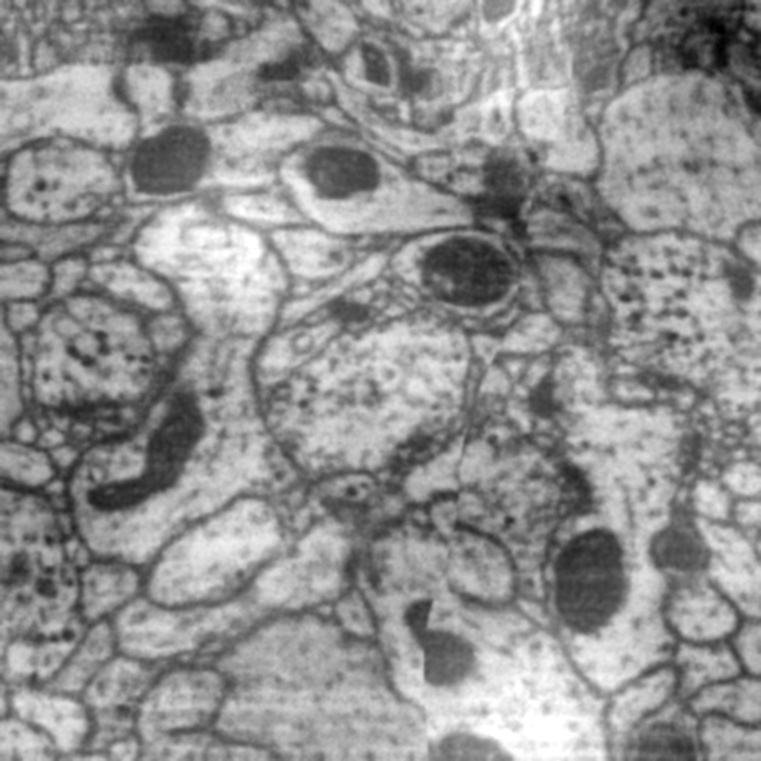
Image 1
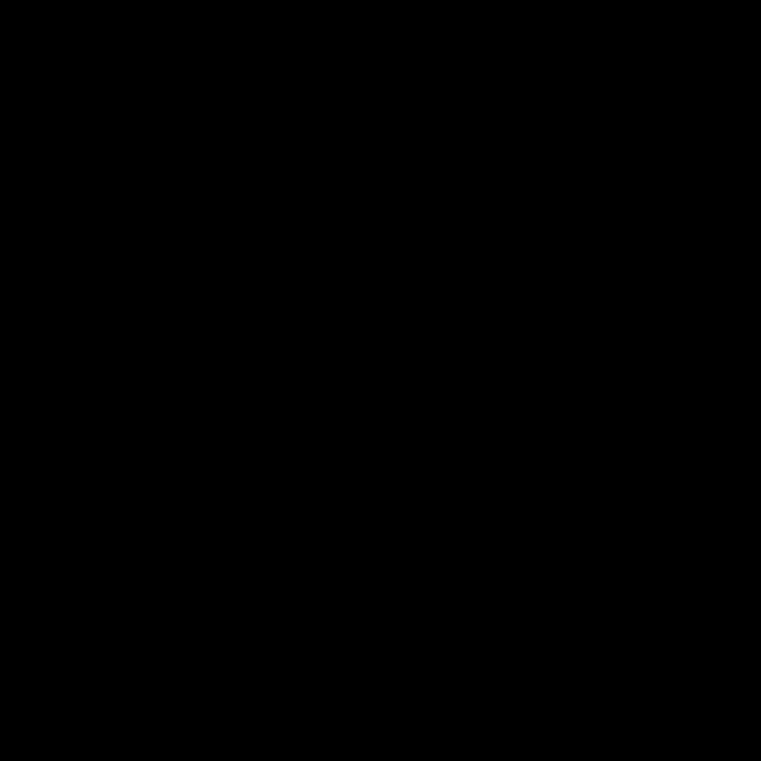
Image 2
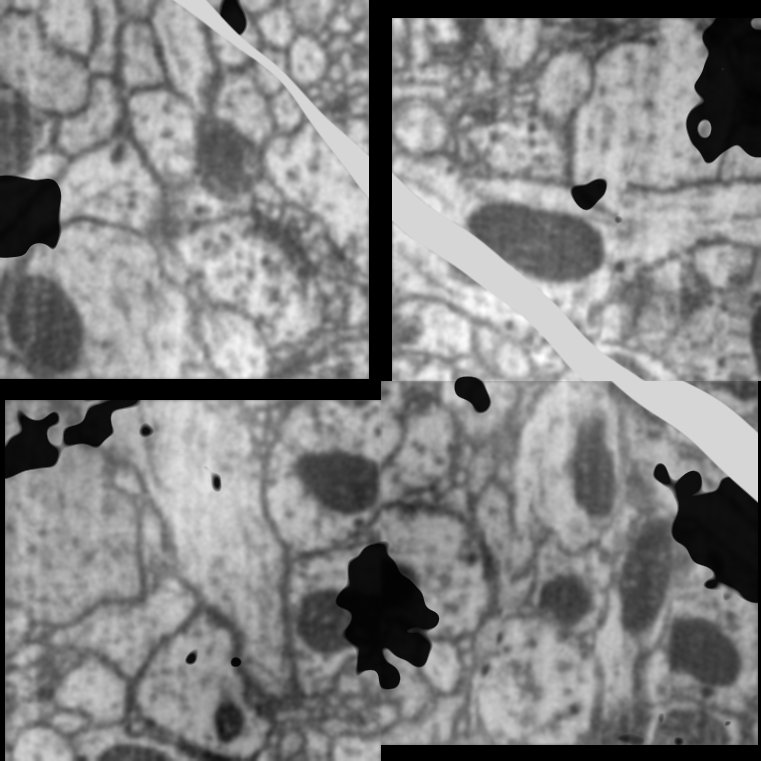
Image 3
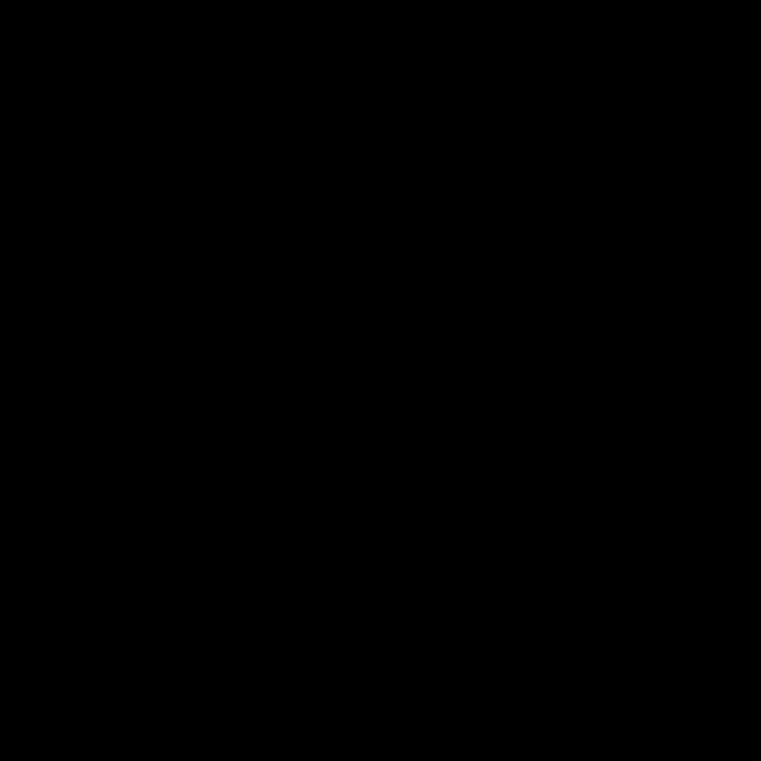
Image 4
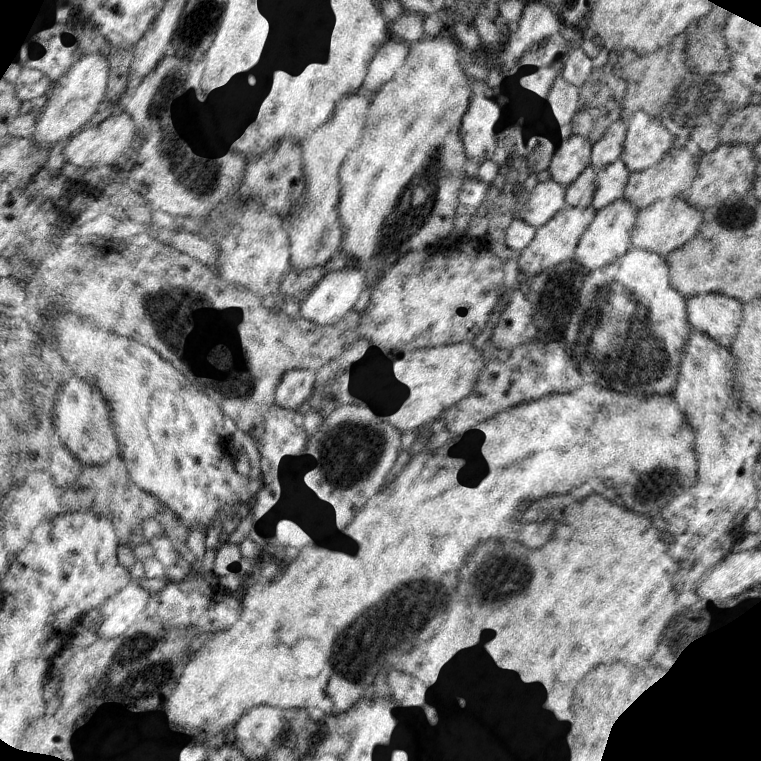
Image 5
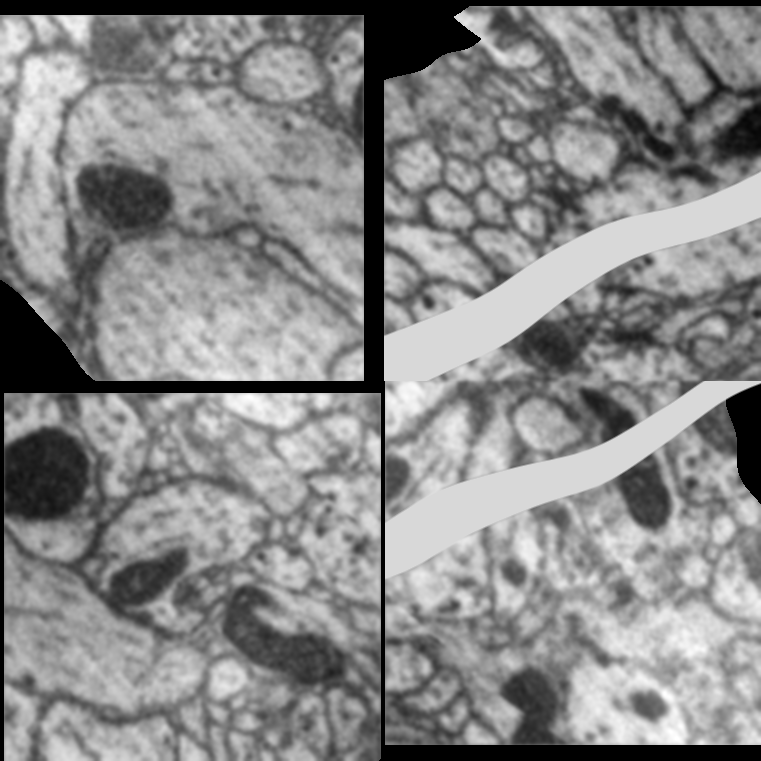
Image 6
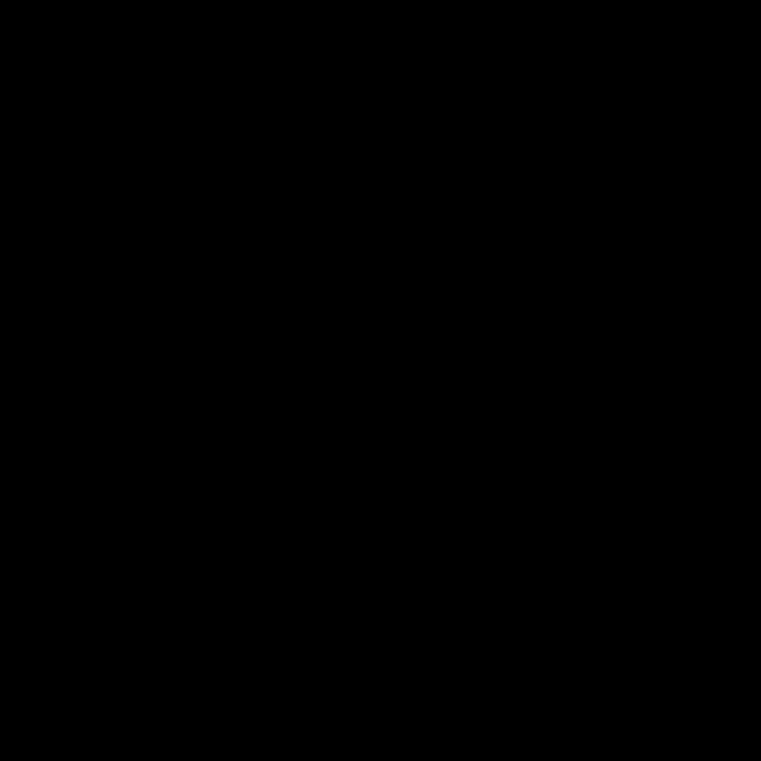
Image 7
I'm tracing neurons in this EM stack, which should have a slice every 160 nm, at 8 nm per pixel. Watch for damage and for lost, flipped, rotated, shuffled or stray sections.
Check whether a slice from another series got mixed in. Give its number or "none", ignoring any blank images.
none

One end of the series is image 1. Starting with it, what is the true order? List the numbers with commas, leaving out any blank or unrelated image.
1, 3, 6, 5

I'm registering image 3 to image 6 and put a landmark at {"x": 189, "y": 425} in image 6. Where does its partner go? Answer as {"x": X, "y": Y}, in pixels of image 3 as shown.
{"x": 483, "y": 497}

